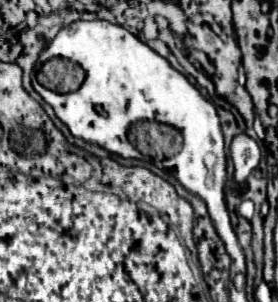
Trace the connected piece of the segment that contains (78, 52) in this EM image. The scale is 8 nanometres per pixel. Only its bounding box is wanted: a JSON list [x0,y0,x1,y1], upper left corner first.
[32,19,246,277]

